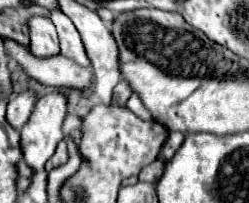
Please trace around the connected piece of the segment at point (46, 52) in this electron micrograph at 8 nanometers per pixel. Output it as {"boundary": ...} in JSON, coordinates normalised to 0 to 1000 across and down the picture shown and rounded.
{"boundary":[[[120,84],[120,232],[137,281],[217,281],[241,271],[241,202],[225,133],[185,84]]]}

